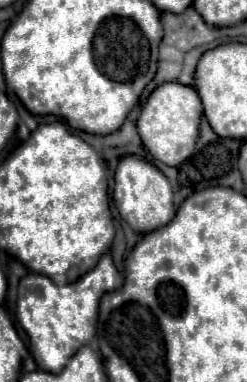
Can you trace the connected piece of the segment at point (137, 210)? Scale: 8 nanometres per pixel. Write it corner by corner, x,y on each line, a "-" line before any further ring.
124,156
116,168
116,186
114,186
114,206
120,216
136,232
152,232
160,226
166,226
174,218
172,186
168,178
150,162
140,156

